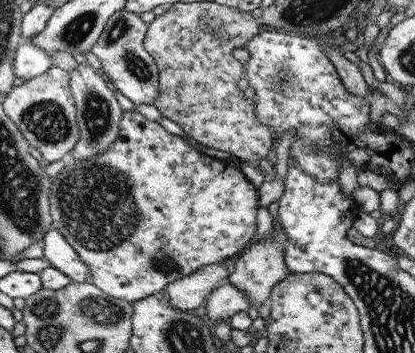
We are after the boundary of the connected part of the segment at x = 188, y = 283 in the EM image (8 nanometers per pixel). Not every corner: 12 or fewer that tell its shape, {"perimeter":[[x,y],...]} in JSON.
{"perimeter":[[224,263],[202,266],[162,292],[171,308],[199,308],[219,282],[229,278]]}

